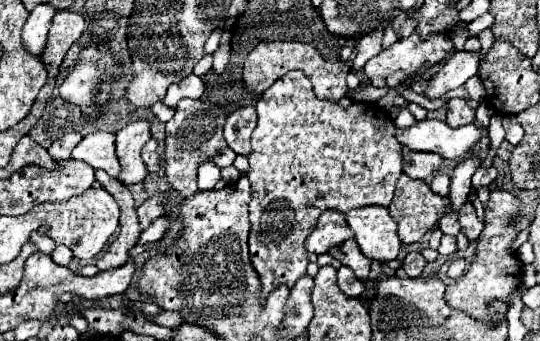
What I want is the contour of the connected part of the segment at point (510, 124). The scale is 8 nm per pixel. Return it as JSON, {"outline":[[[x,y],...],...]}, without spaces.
{"outline":[[[502,116],[502,126],[504,126],[504,130],[506,130],[506,142],[510,142],[512,146],[516,146],[516,144],[522,142],[524,130],[522,130],[522,126],[516,122],[516,116]]]}

